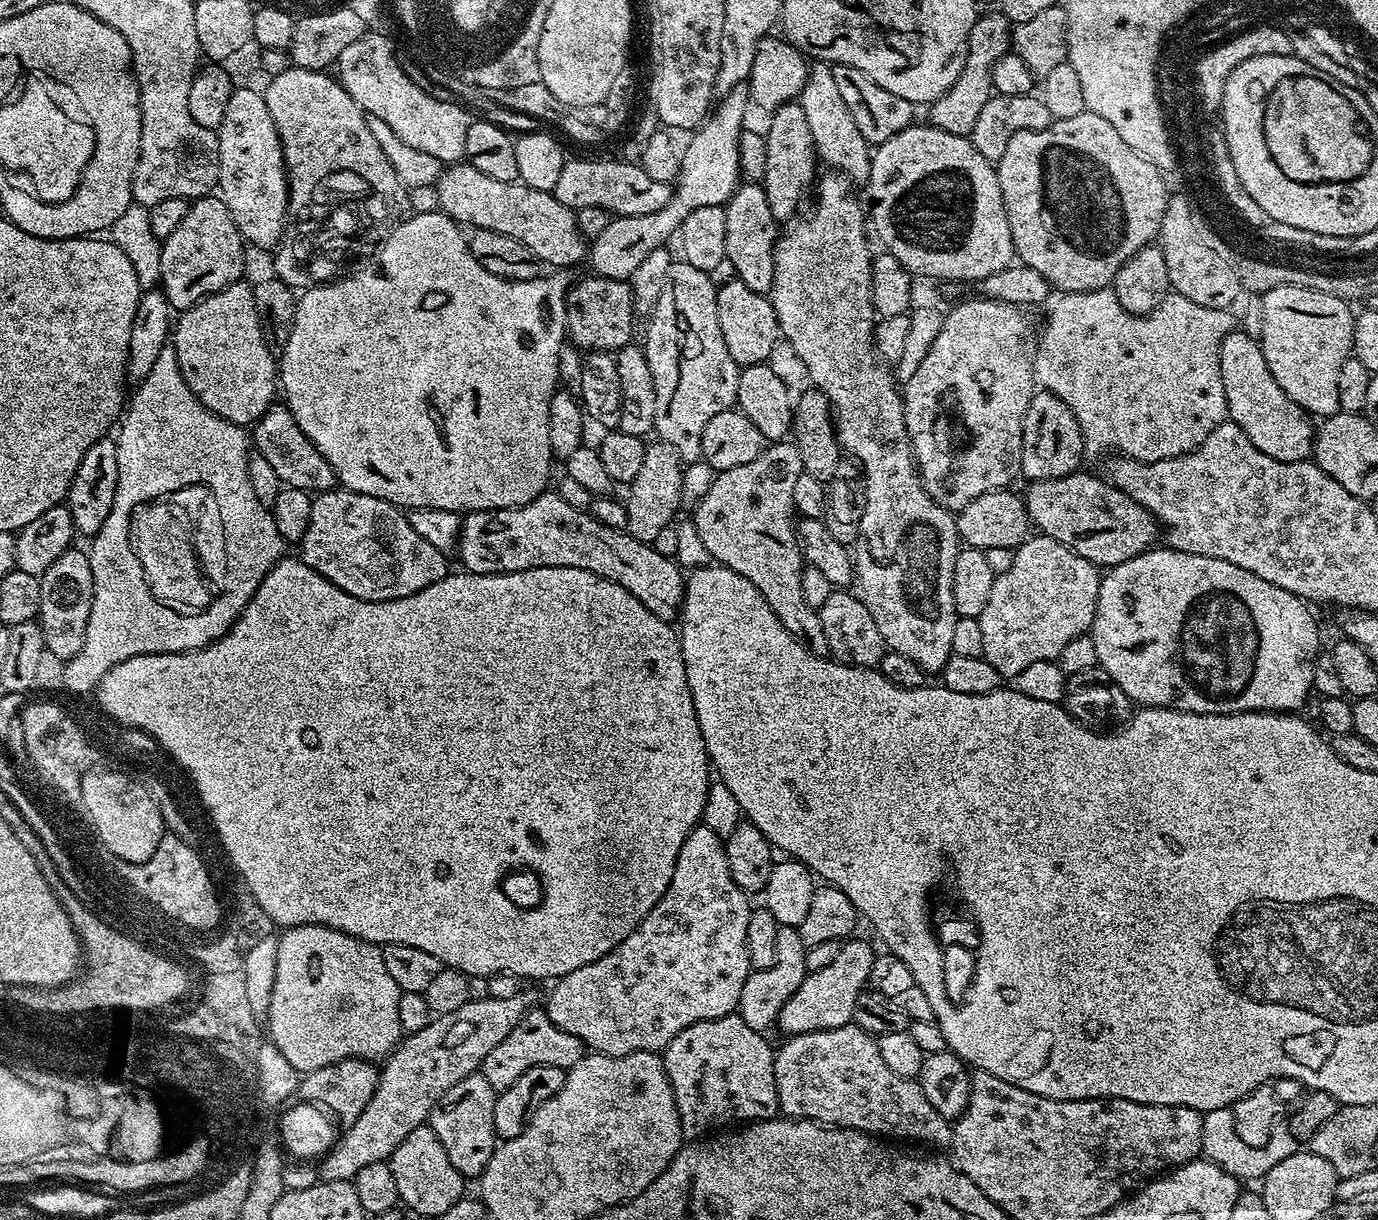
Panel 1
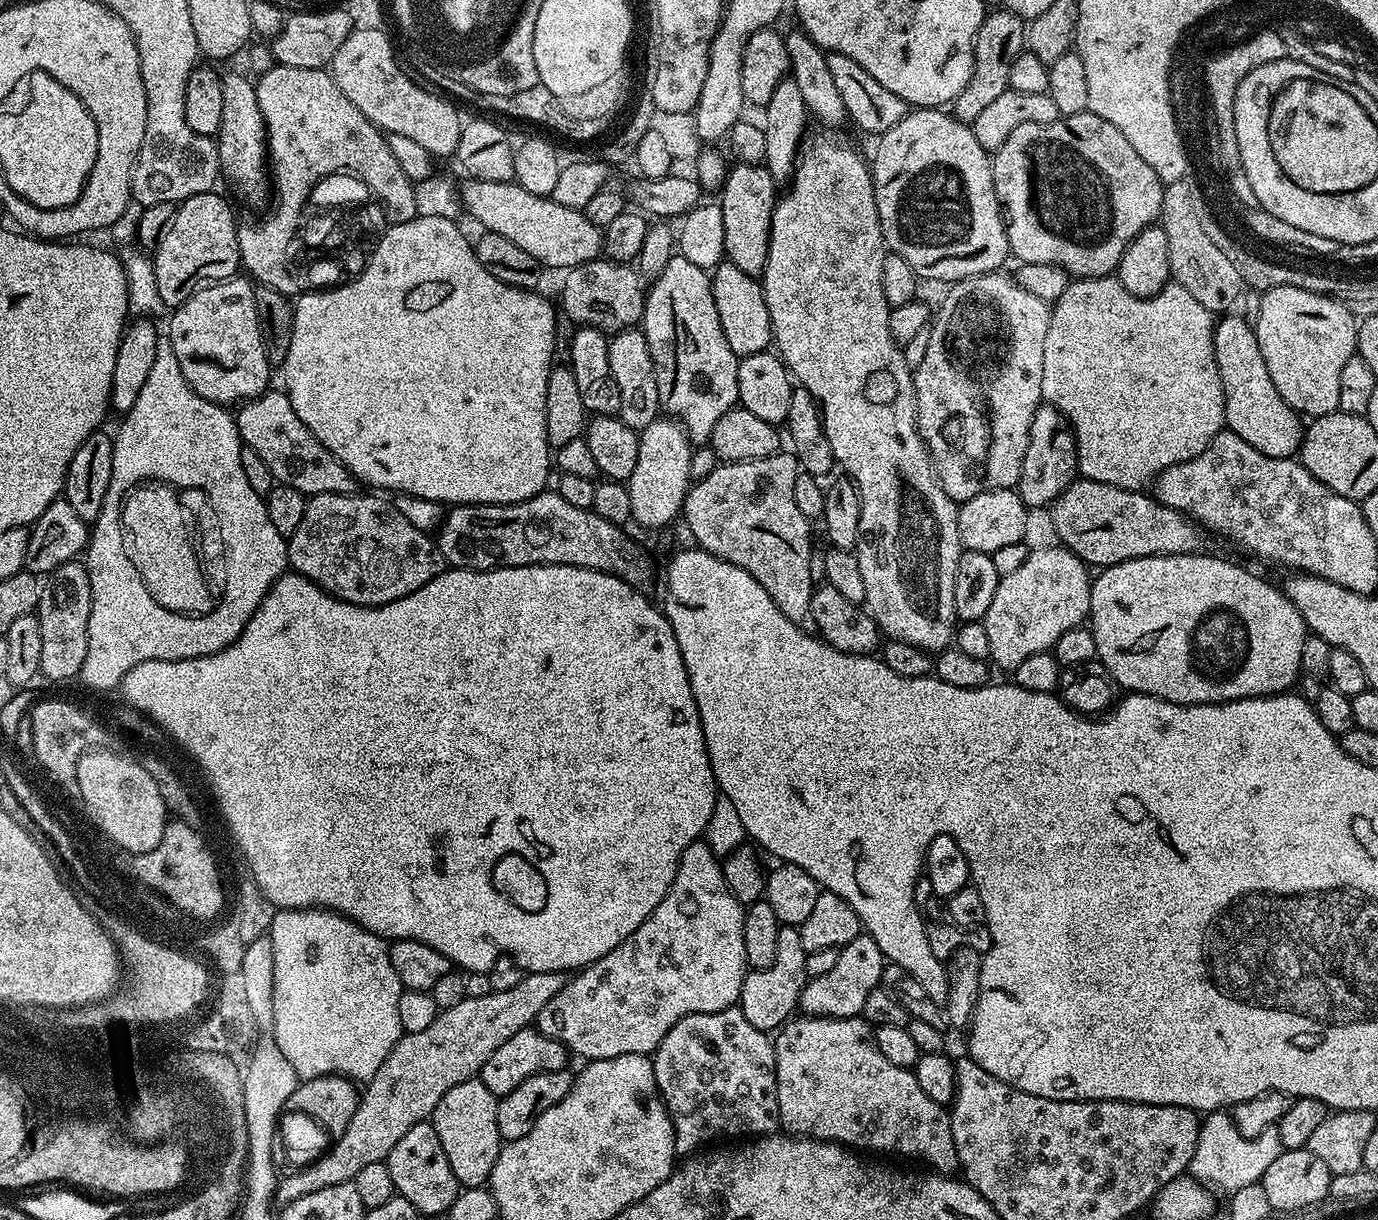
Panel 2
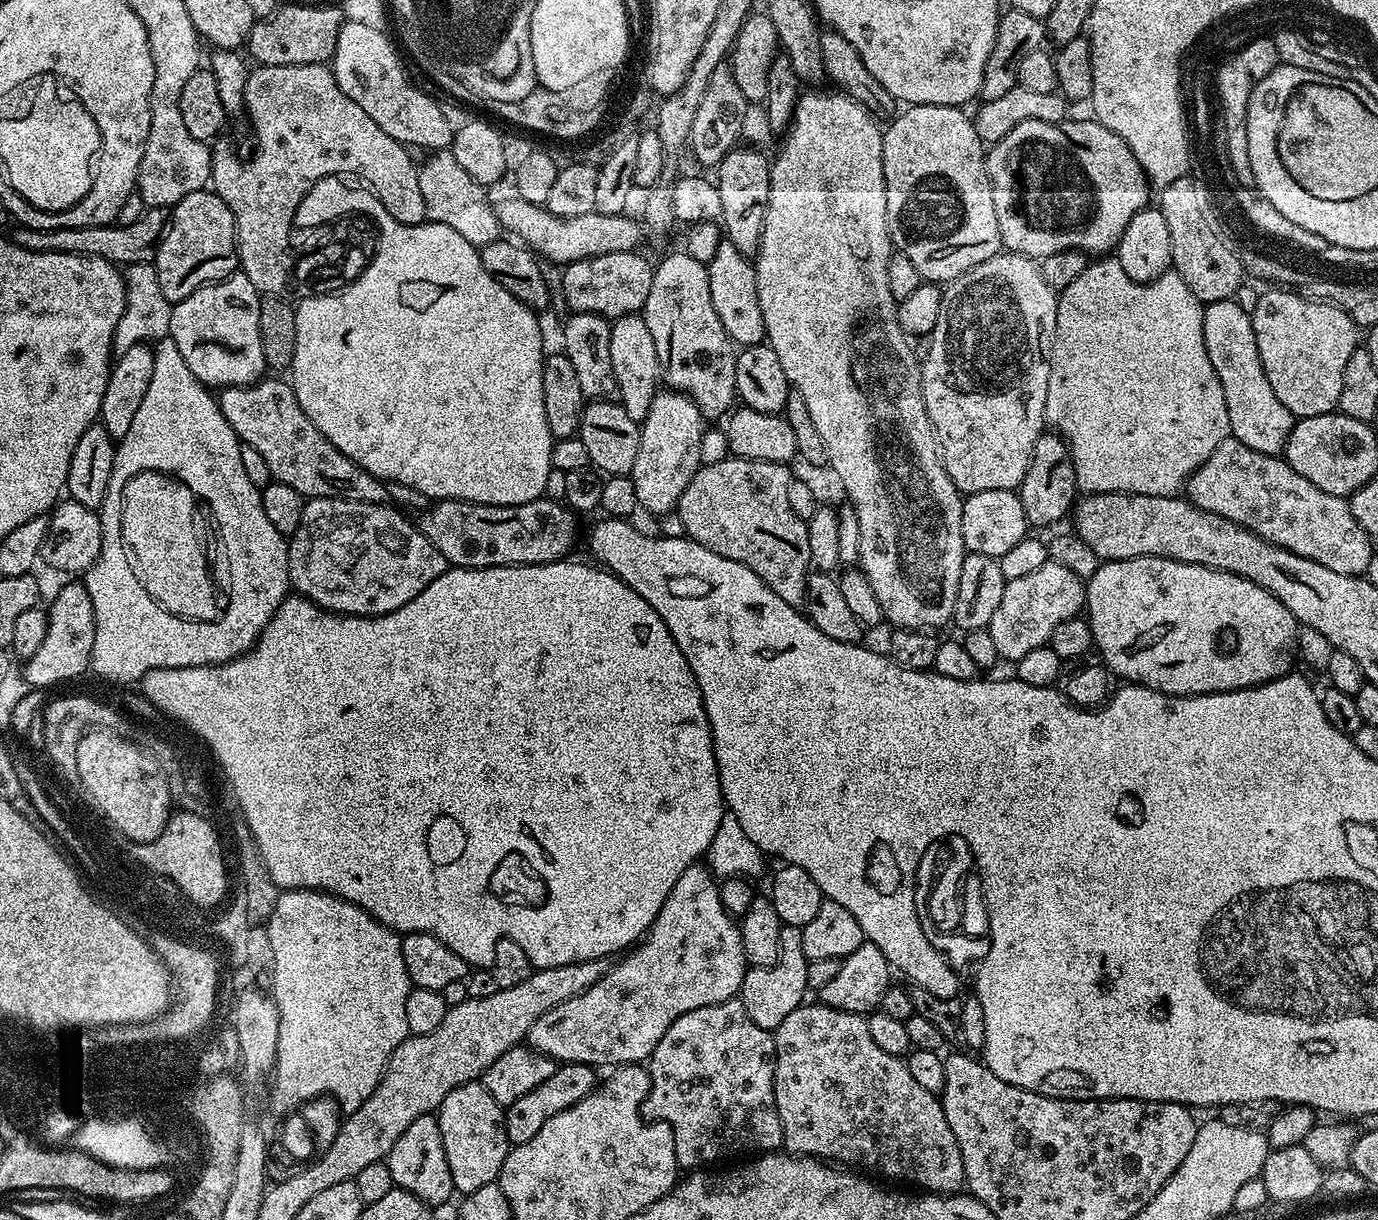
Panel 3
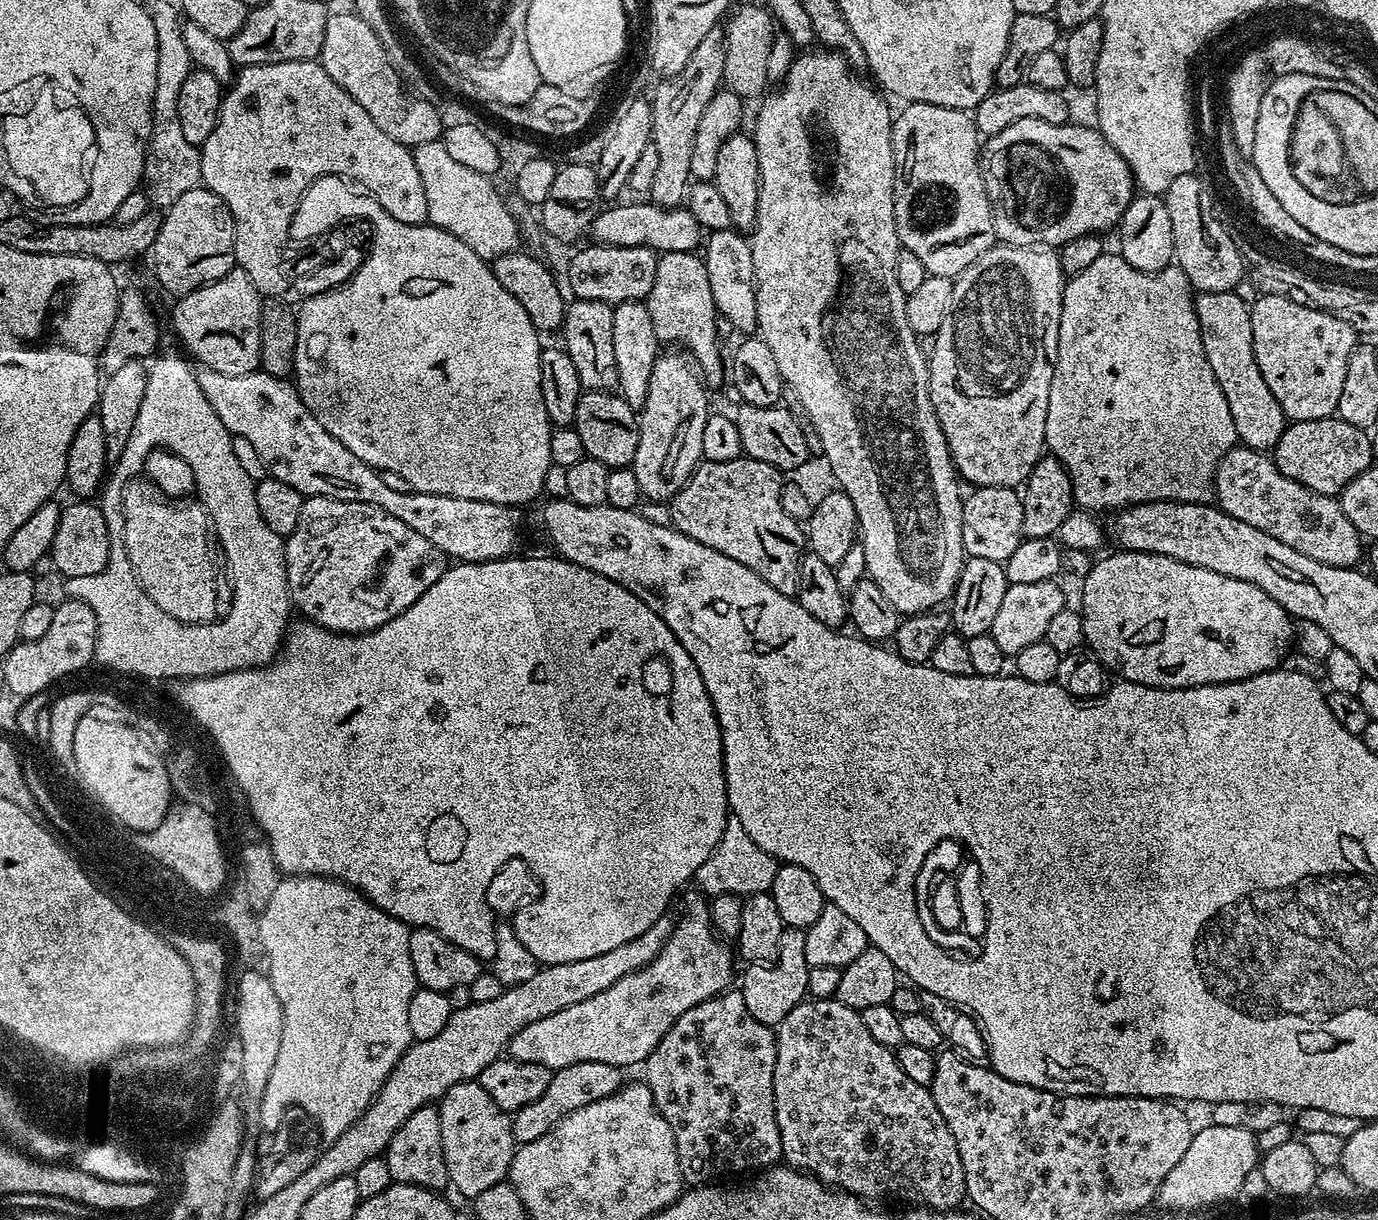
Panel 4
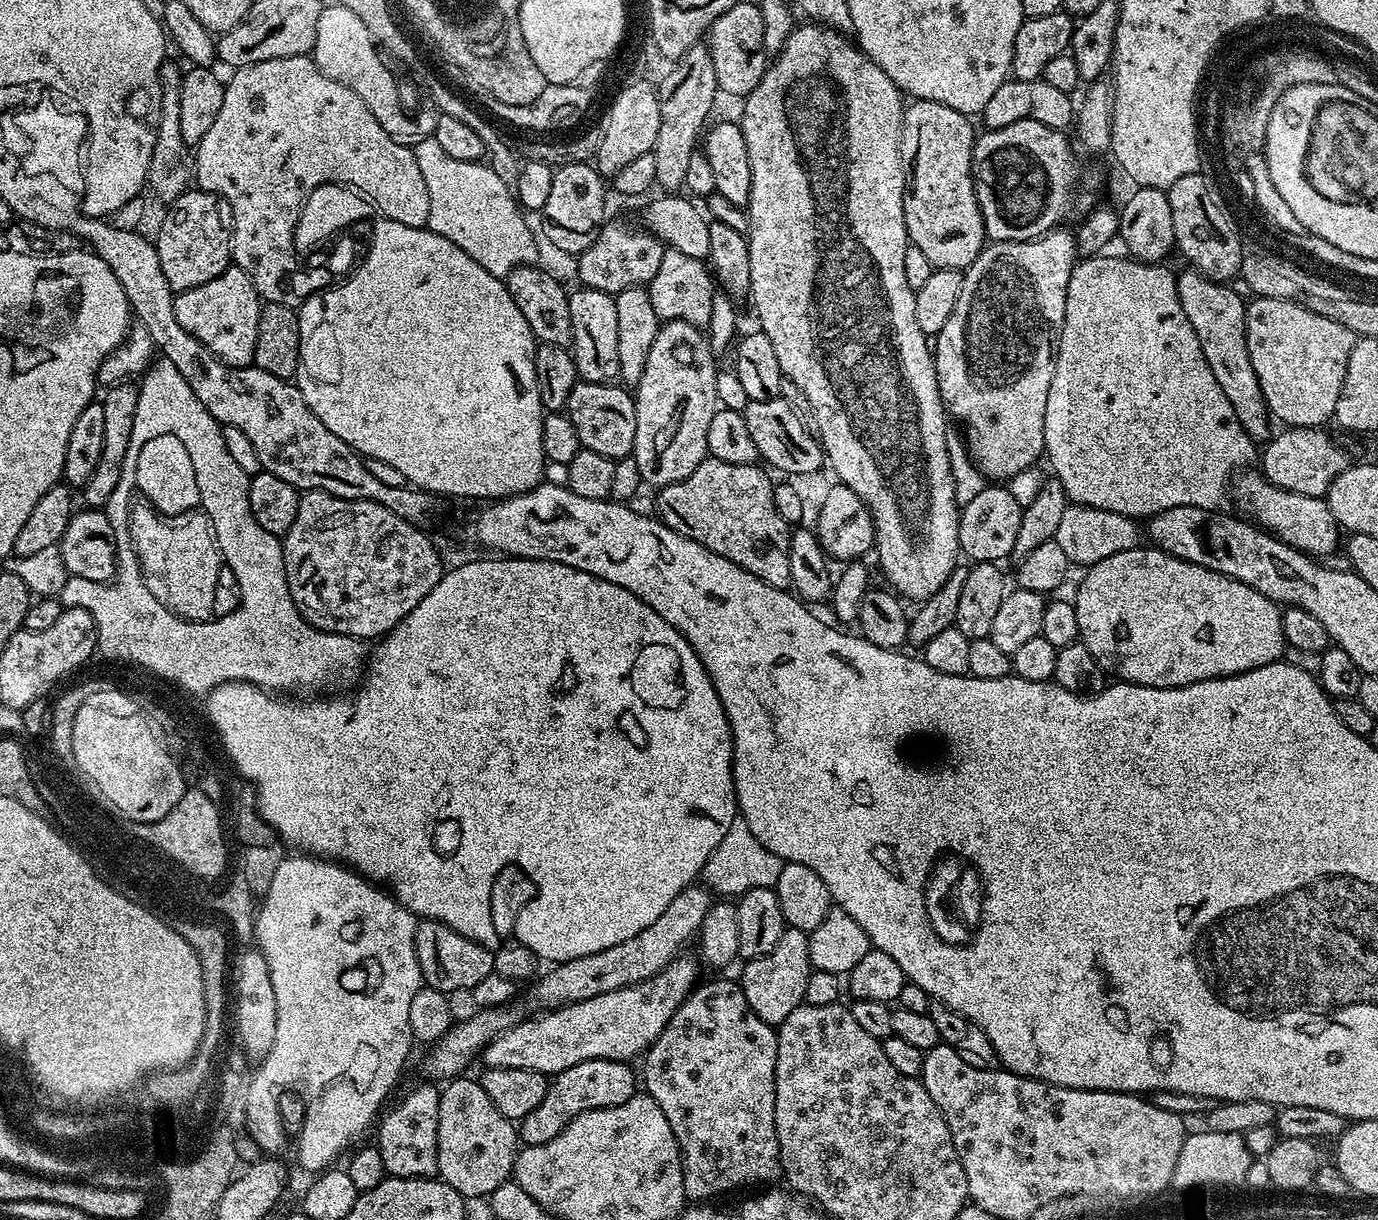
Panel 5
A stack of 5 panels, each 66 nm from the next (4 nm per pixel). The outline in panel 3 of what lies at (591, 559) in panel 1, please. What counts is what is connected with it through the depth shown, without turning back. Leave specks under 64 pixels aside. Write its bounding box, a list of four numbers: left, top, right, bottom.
[418,498,577,568]

